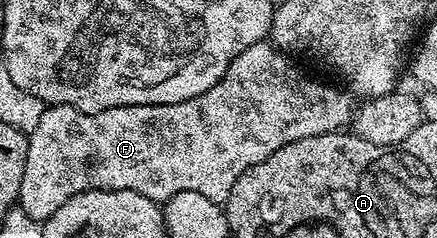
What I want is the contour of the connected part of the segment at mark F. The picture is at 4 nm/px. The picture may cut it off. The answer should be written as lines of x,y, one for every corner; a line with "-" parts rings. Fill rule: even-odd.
264,39
253,43
253,47
245,47
233,63
225,71
225,75
209,91
201,91
201,95
193,95
193,99
185,99
181,103
169,103
168,105
130,105
129,107
113,107
109,111
100,113
86,113
77,111
68,105
48,105
41,115
41,123
30,130
27,139
27,154
25,155
25,175
21,179
21,191
19,192
18,208
24,209
29,216
37,222
45,222
61,207
61,203
69,203
73,195
81,195
85,191
137,191
137,195
145,195
145,199
153,199
160,203
165,203
177,191
198,191
205,195
205,199
213,199
220,203
226,203
229,199
229,191
233,191
233,183
241,179
241,175
249,167
261,163
261,159
269,159
273,151
281,151
285,143
293,143
297,139
305,139
309,135
325,135
342,130
350,122
353,116
353,97
346,88
338,84
326,85
323,81
318,81
315,77
306,77
297,66
294,60
289,59
288,54
281,49
276,49
270,40

